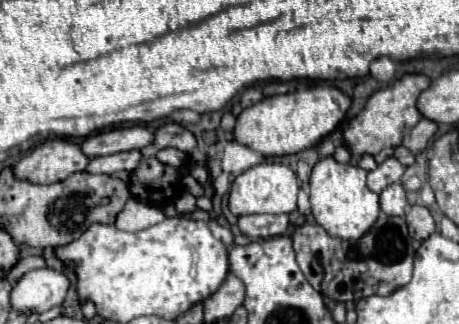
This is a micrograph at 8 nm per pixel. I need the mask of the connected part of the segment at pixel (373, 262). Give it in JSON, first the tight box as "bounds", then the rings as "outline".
{"bounds":[291,214,415,302],"outline":[[[381,214],[365,236],[349,242],[329,236],[323,226],[307,220],[301,226],[295,226],[291,240],[297,254],[297,264],[307,282],[331,300],[355,302],[373,294],[391,294],[397,286],[403,286],[411,280],[415,250],[403,218]]]}

